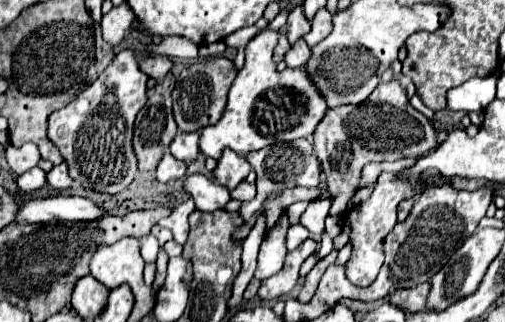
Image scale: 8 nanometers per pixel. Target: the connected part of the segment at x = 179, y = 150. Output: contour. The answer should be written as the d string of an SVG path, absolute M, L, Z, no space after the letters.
M177 133L171 141L171 153L175 159L189 161L199 155L199 133Z

